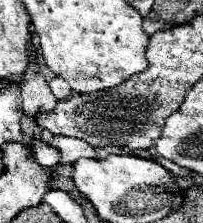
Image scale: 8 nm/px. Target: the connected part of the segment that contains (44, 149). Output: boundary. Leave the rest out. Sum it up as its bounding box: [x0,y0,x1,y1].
[31,138,59,168]

